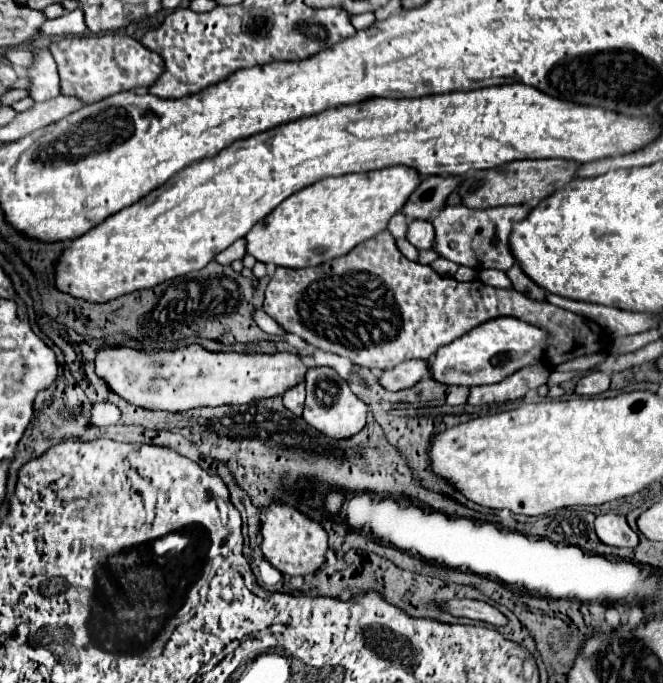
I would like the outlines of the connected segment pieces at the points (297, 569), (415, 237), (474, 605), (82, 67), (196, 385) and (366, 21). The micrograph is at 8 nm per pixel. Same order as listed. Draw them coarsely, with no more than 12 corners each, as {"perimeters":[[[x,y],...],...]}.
{"perimeters":[[[285,502],[263,512],[263,556],[285,576],[323,564],[323,524]],[[431,222],[409,224],[407,240],[417,250],[435,248],[435,228]],[[451,600],[453,616],[481,620],[493,626],[507,624],[495,606],[479,600]],[[119,32],[53,42],[61,92],[87,104],[165,72]],[[105,346],[95,374],[145,410],[281,396],[289,352]],[[375,14],[351,16],[357,30],[365,30],[375,22]]]}

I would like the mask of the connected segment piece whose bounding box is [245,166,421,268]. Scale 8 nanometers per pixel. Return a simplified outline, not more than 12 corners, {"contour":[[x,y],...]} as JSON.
{"contour":[[409,166],[319,180],[245,236],[259,262],[323,264],[387,230]]}

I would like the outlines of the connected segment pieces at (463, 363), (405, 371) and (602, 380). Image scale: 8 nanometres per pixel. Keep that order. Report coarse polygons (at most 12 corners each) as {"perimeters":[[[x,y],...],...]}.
{"perimeters":[[[511,316],[431,360],[443,384],[495,384],[543,362],[549,332]],[[427,360],[379,372],[387,390],[411,388],[429,376]],[[599,370],[587,372],[575,392],[595,396],[609,388],[611,378]]]}

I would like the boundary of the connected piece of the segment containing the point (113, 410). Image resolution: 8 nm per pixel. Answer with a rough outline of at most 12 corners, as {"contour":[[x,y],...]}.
{"contour":[[111,402],[93,406],[91,420],[97,426],[117,424],[121,410]]}

